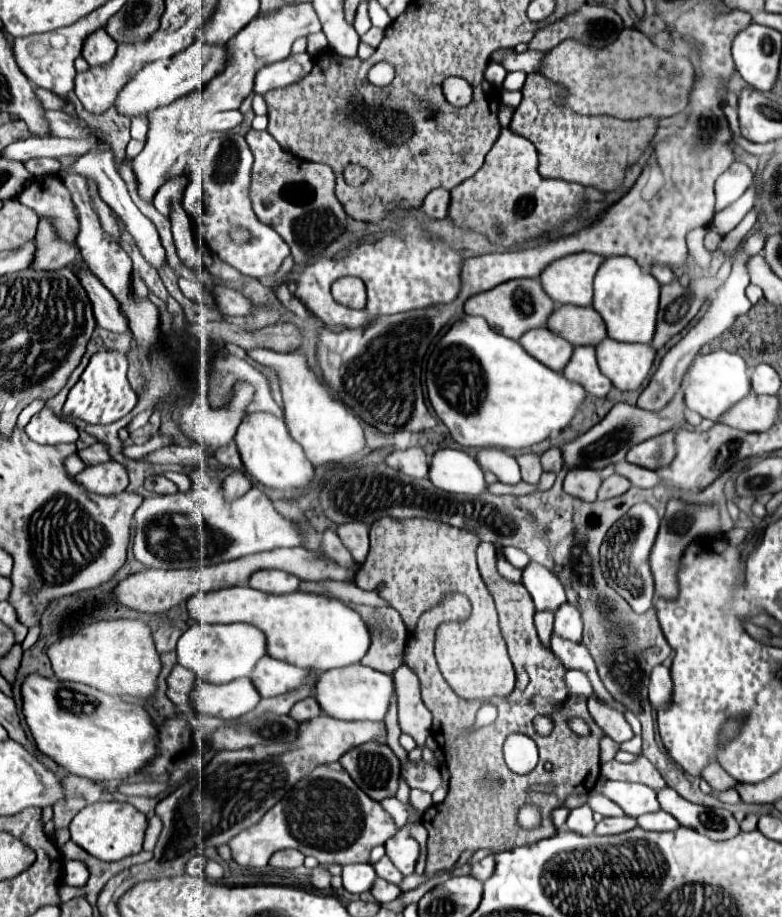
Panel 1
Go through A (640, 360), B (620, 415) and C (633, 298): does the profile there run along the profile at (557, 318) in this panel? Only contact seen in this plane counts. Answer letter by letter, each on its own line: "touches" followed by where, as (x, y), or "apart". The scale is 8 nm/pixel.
A: touches (601, 341)
B: apart
C: touches (602, 319)

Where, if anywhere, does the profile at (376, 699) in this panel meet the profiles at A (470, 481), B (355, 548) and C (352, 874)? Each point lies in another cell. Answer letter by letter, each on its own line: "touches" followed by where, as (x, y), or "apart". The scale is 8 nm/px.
A: apart
B: apart
C: apart

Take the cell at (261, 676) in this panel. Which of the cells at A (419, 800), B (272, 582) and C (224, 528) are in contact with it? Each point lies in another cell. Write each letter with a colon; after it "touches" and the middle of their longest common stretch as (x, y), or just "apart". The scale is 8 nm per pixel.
A: apart
B: apart
C: apart

